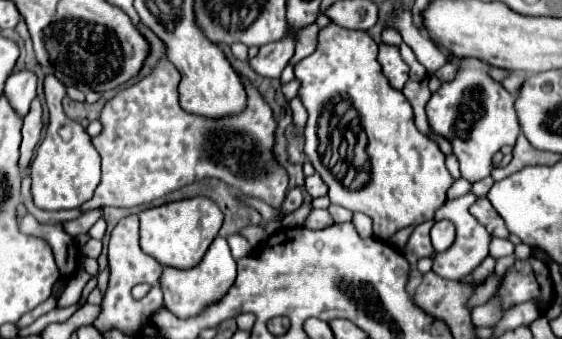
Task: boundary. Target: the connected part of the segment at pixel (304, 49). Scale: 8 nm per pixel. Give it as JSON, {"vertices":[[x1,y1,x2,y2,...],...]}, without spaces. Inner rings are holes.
{"vertices":[[318,25,314,27,304,27,298,31,298,43,296,43,296,53,294,53,294,59,290,63,298,63,302,61,304,57,312,55,314,49,316,49,316,43,318,43]]}

